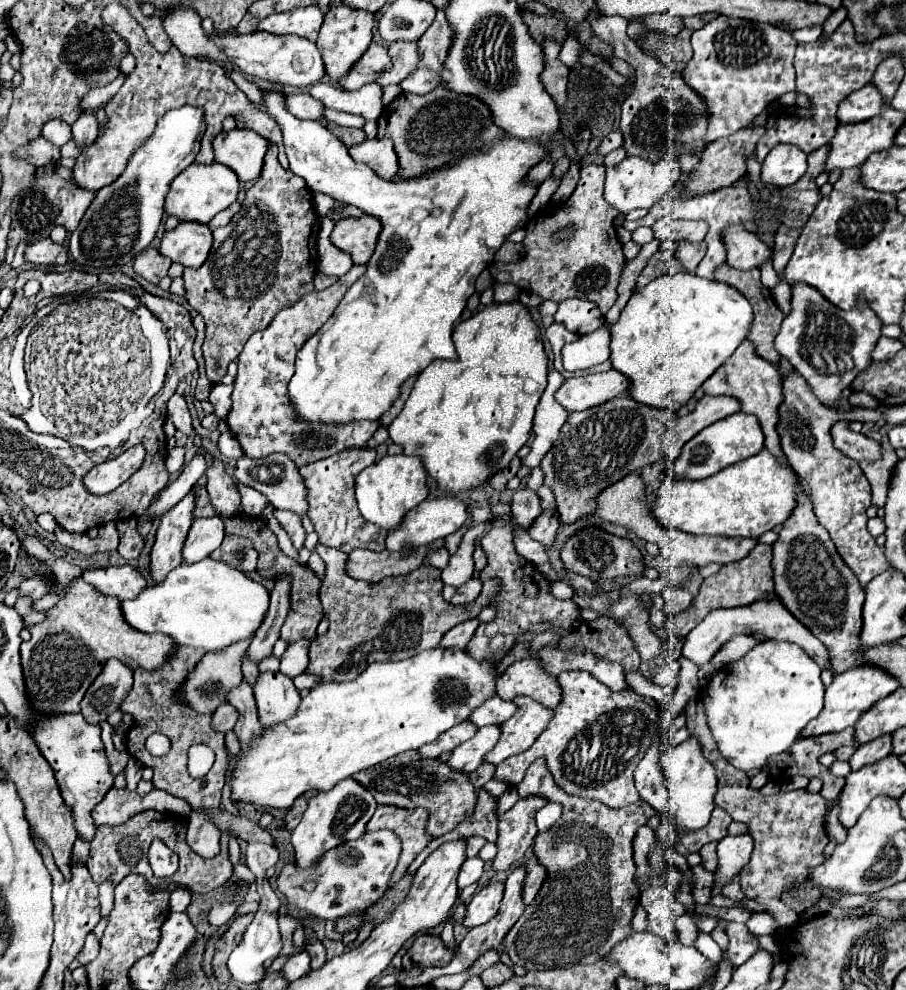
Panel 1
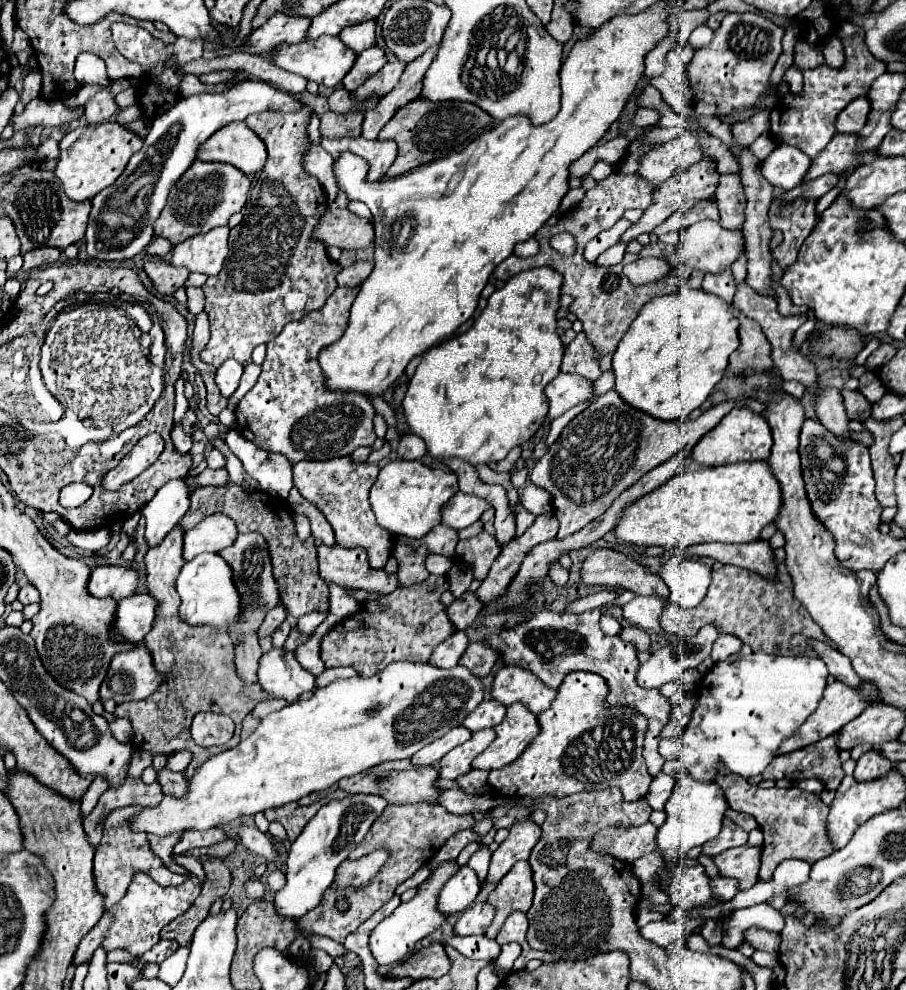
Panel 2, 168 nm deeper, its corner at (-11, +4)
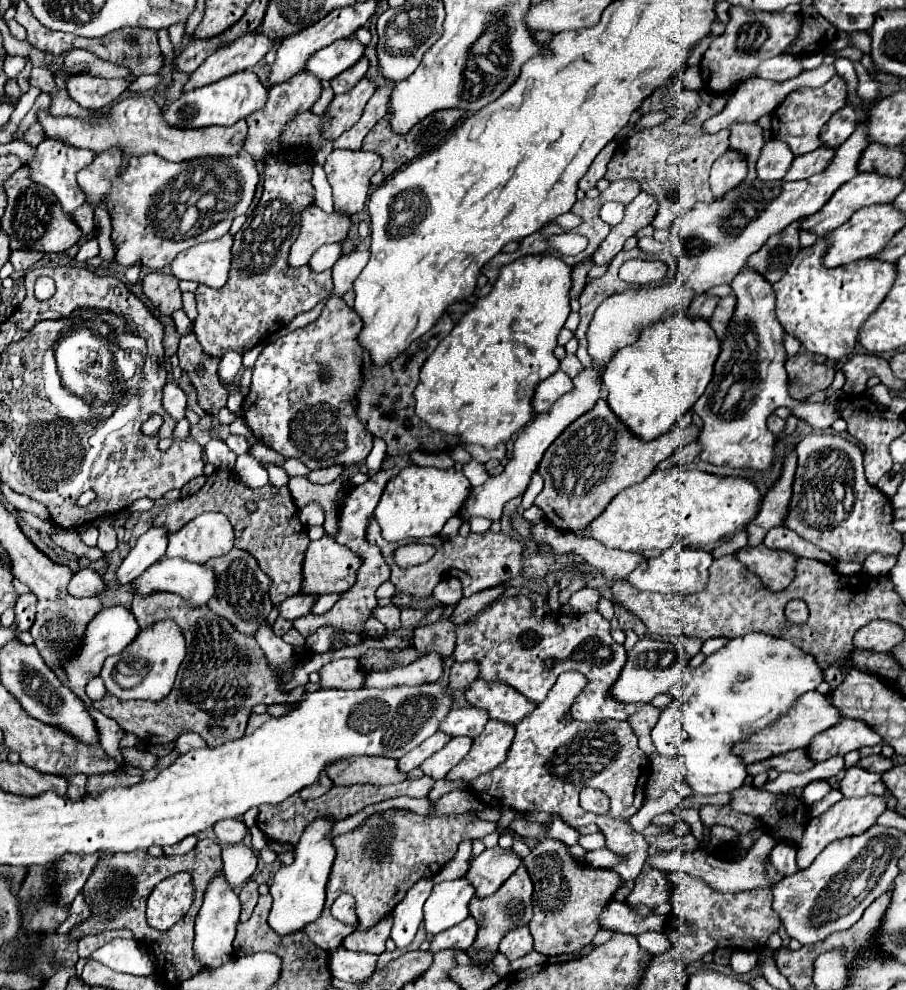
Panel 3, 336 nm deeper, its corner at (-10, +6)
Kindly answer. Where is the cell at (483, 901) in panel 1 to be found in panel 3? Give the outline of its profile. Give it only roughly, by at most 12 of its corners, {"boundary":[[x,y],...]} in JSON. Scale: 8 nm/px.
{"boundary":[[474,917],[438,933],[430,951],[466,951],[478,935]]}

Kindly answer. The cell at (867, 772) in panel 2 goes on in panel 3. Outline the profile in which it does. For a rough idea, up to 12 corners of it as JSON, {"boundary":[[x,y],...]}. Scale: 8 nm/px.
{"boundary":[[858,765],[846,769],[840,783],[844,797],[884,793],[878,773]]}

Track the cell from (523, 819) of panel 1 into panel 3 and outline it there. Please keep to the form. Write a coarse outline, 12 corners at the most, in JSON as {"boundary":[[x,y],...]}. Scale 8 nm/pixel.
{"boundary":[[492,847],[466,879],[478,897],[492,895],[518,869],[520,855]]}

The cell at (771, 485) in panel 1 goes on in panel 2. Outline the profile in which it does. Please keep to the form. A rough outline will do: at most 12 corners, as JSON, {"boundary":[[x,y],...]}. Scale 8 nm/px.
{"boundary":[[765,461],[677,473],[623,509],[637,547],[747,543],[775,521]]}

